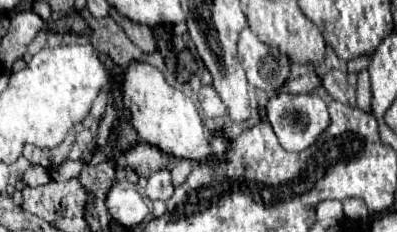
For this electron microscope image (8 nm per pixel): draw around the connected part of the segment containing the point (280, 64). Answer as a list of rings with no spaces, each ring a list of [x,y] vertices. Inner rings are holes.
[[[249,27],[239,35],[239,59],[247,73],[247,81],[265,91],[277,91],[287,79],[287,59],[275,57],[271,47],[259,41]]]

